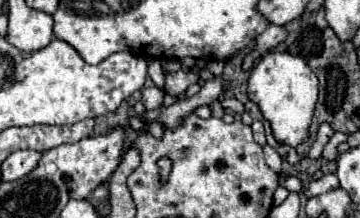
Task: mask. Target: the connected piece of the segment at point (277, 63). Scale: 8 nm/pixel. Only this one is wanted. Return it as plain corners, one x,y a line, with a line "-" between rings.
266,52
250,72
248,96
260,106
264,118
270,120
276,140
288,146
298,146
308,138
308,126
318,98
318,78
303,57
287,52

